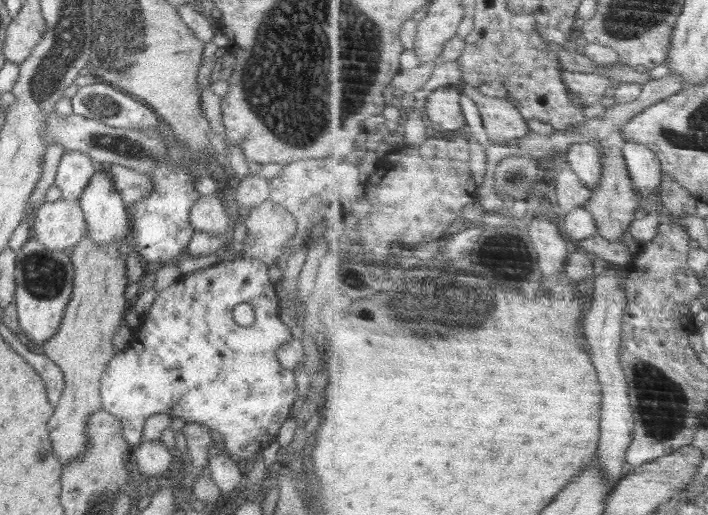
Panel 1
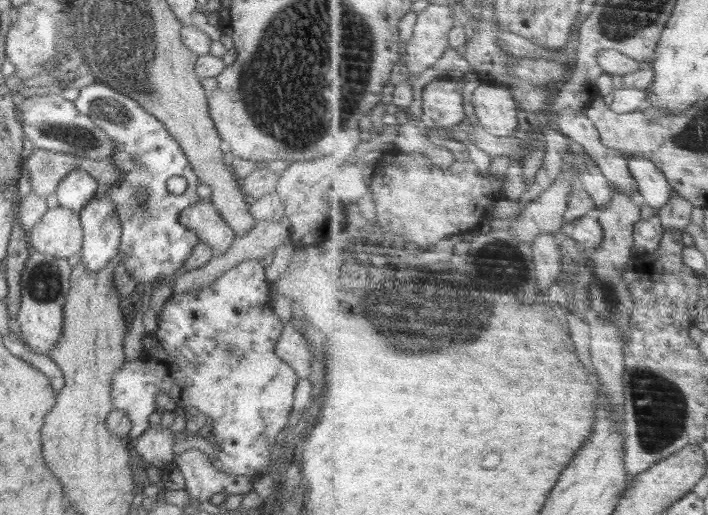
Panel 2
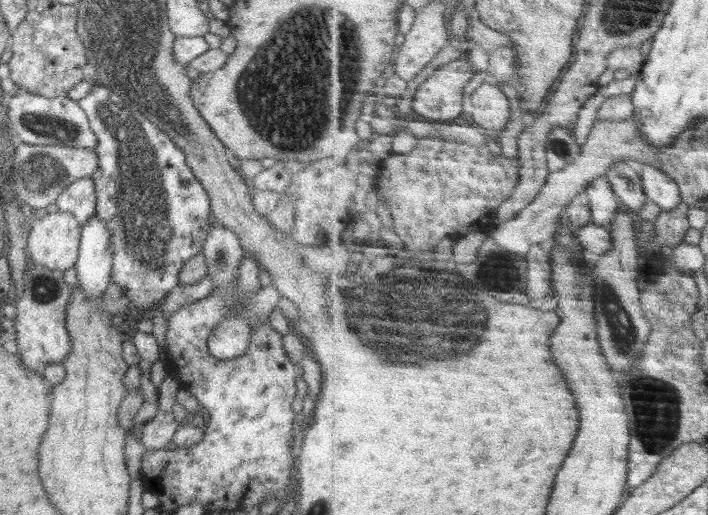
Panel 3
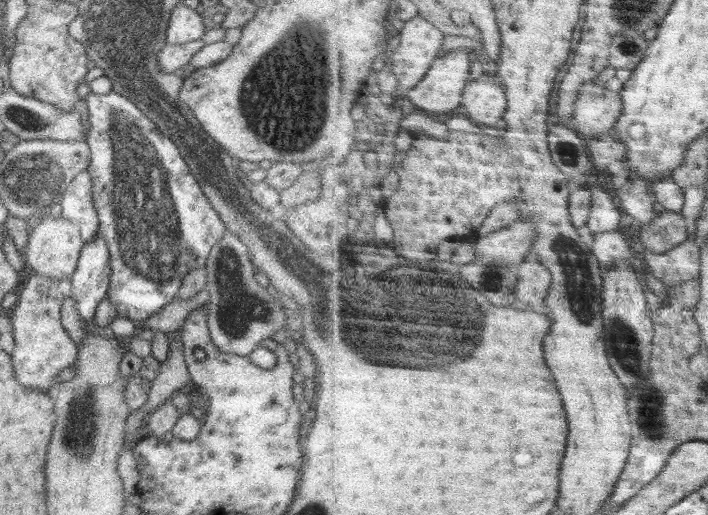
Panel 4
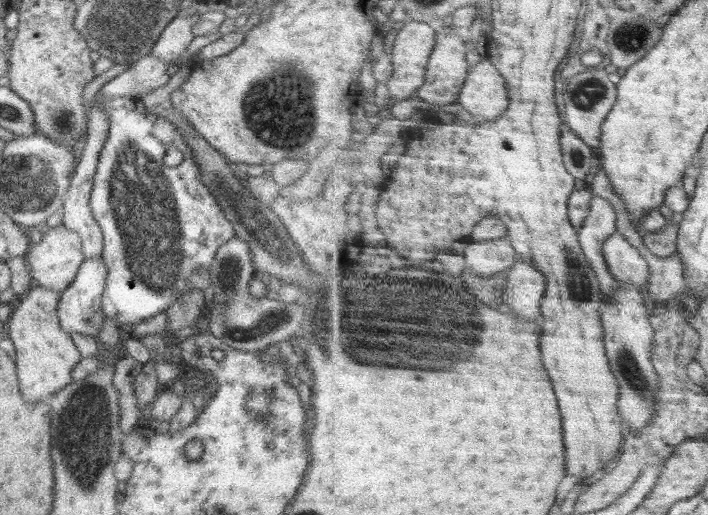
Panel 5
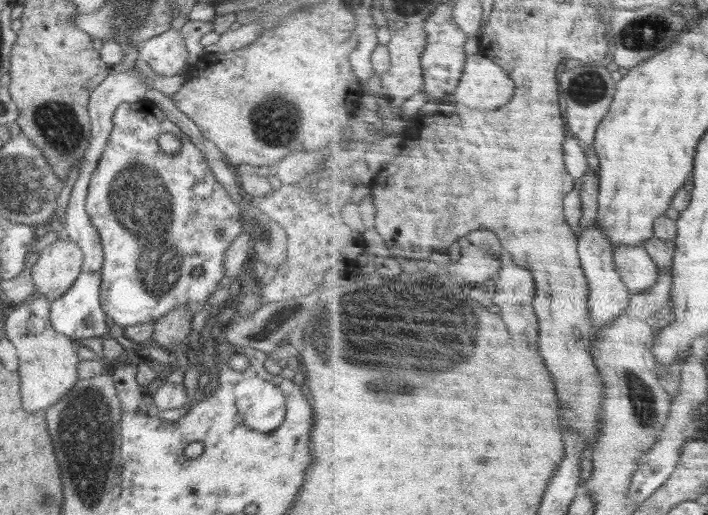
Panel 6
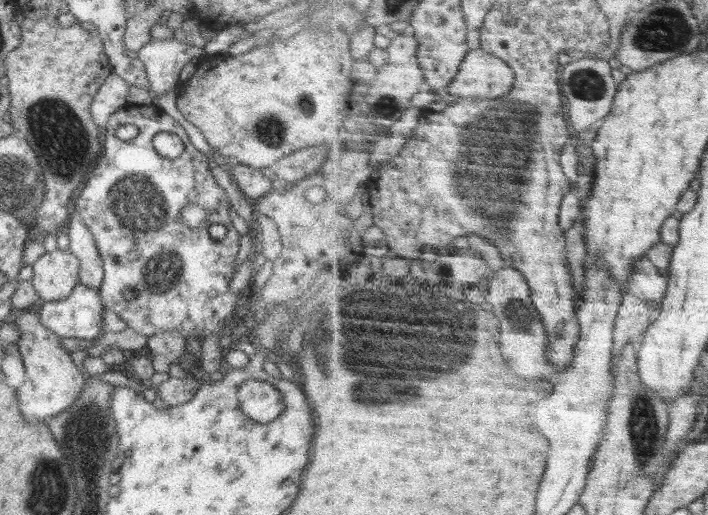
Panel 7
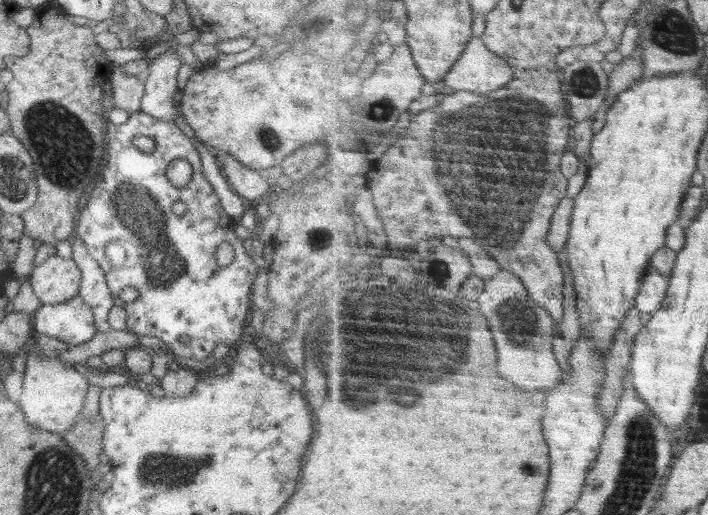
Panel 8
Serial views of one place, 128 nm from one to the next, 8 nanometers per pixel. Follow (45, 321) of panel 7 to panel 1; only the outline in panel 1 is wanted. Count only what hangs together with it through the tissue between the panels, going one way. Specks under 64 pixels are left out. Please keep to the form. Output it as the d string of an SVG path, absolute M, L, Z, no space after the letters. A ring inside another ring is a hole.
M98 169L90 177L88 186L80 196L79 204L87 225L87 232L96 246L107 248L112 241L127 238L130 235L129 220L126 214L126 206L118 194L116 183L113 178L104 170Z

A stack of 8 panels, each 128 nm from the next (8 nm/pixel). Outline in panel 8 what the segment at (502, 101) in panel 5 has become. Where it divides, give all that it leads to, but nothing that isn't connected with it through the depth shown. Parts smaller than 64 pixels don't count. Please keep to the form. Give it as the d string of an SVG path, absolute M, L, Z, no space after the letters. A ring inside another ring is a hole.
M474 38L445 80L452 90L490 94L510 84L514 70L482 38Z

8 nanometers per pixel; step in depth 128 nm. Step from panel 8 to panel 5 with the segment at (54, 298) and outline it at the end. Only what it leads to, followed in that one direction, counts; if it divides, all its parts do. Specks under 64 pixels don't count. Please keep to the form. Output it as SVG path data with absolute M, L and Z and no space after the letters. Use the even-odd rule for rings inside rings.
M61 224L56 228L50 228L43 235L35 234L35 236L38 245L31 245L31 249L24 256L29 273L35 284L61 293L73 282L80 264L85 260L79 234Z

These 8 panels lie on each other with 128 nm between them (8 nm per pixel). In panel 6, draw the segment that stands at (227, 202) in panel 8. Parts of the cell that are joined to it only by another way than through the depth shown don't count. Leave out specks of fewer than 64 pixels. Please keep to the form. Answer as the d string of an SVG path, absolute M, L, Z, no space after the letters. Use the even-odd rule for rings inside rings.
M132 71L126 72L112 72L91 92L90 100L87 106L90 119L90 142L86 147L86 152L82 157L81 163L79 164L79 176L74 184L72 195L66 208L66 237L72 239L82 250L83 264L81 270L84 272L100 272L103 267L104 254L101 243L101 238L96 228L92 226L88 214L85 210L86 198L90 183L90 177L96 167L98 166L100 157L104 152L105 146L107 145L111 130L113 129L113 116L115 110L119 104L122 103L137 103L143 101L145 94L150 88L155 88L160 92L163 92L166 96L171 96L180 90L182 84L184 84L186 77L182 75L174 75L171 77L148 77L143 79L138 75L135 75Z

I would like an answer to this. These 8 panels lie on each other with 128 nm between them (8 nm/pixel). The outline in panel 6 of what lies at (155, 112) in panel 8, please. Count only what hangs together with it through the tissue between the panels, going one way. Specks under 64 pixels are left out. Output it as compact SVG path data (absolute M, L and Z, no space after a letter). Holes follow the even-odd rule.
M170 28L149 38L138 50L142 54L141 59L158 77L178 75L187 64L188 50L178 29Z

